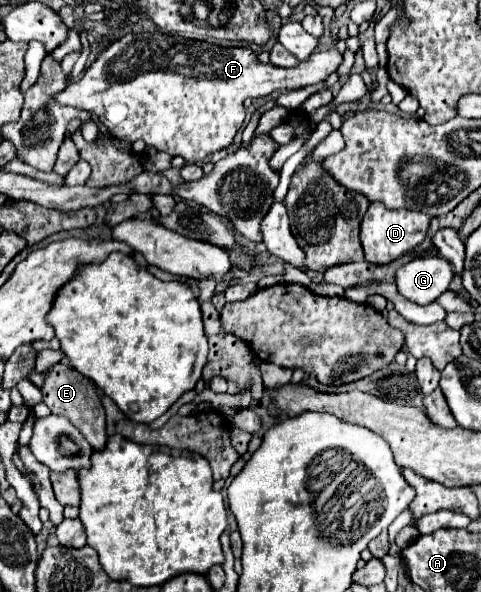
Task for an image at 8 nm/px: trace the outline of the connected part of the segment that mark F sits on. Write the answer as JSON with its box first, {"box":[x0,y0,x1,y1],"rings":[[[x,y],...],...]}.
{"box":[55,32,343,162],"rings":[[[141,32],[125,34],[115,40],[107,50],[103,50],[97,60],[89,66],[79,82],[69,82],[67,88],[55,98],[63,106],[81,108],[95,112],[97,118],[107,126],[115,138],[125,140],[145,140],[147,146],[167,152],[171,156],[183,156],[187,162],[201,162],[213,152],[227,148],[237,130],[245,120],[243,102],[247,98],[269,96],[275,90],[297,90],[309,84],[317,84],[337,72],[343,62],[343,54],[337,48],[315,52],[311,60],[299,62],[293,68],[277,68],[273,64],[261,64],[251,48],[221,48],[209,42],[187,40],[179,36],[169,36],[163,32]]]}

